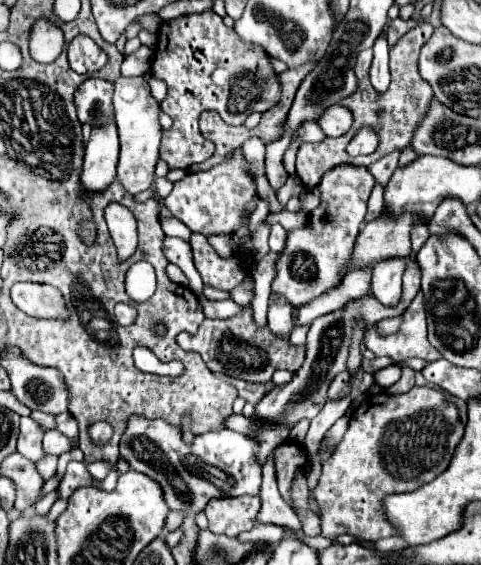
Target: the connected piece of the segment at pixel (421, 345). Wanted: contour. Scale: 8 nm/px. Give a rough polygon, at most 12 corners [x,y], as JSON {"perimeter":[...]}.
{"perimeter":[[422,291],[404,312],[394,336],[380,338],[366,328],[366,348],[396,362],[440,352],[426,338]]}

